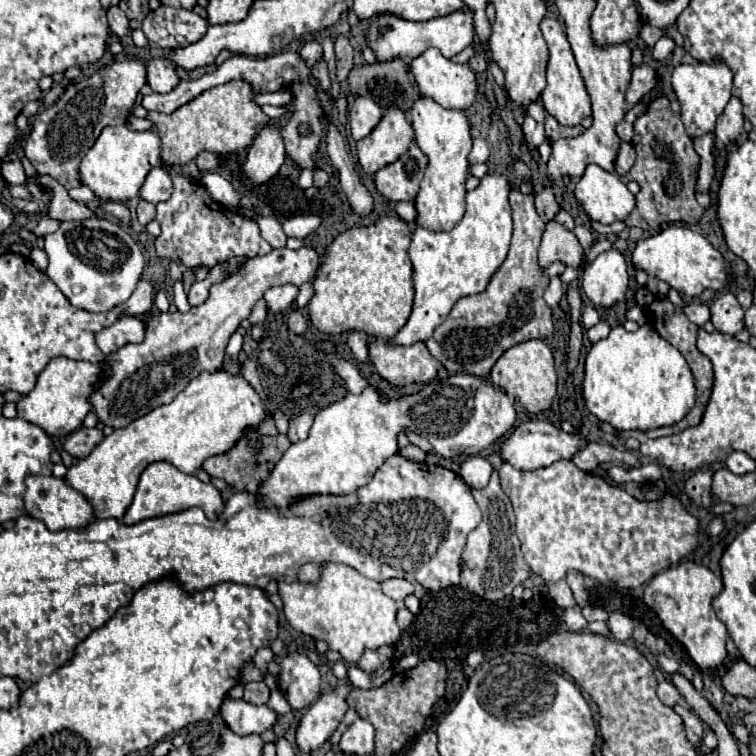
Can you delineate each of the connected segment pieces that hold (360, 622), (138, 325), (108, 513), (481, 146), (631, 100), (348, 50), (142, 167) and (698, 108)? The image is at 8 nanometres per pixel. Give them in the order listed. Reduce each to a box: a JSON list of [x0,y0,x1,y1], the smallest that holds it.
[[280,563,400,663],[96,317,144,355],[64,369,266,521],[468,137,490,165],[626,65,656,105],[334,37,354,81],[80,125,162,201],[672,63,732,139]]

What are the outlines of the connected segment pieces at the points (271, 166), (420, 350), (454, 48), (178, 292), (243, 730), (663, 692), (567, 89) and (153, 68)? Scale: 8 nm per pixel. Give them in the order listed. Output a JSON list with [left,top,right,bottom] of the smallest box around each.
[[244,125,286,183],[368,339,438,385],[366,11,474,61],[174,281,190,313],[220,697,278,735],[658,681,682,707],[540,17,590,125],[148,57,180,93]]

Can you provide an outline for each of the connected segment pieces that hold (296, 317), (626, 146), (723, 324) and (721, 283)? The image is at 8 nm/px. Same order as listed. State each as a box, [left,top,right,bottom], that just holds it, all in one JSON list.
[[288,309,306,335],[616,143,634,175],[712,293,744,335],[632,225,728,297]]

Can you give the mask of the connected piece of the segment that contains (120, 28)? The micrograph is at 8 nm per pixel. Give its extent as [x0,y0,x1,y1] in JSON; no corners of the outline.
[108,5,130,37]

